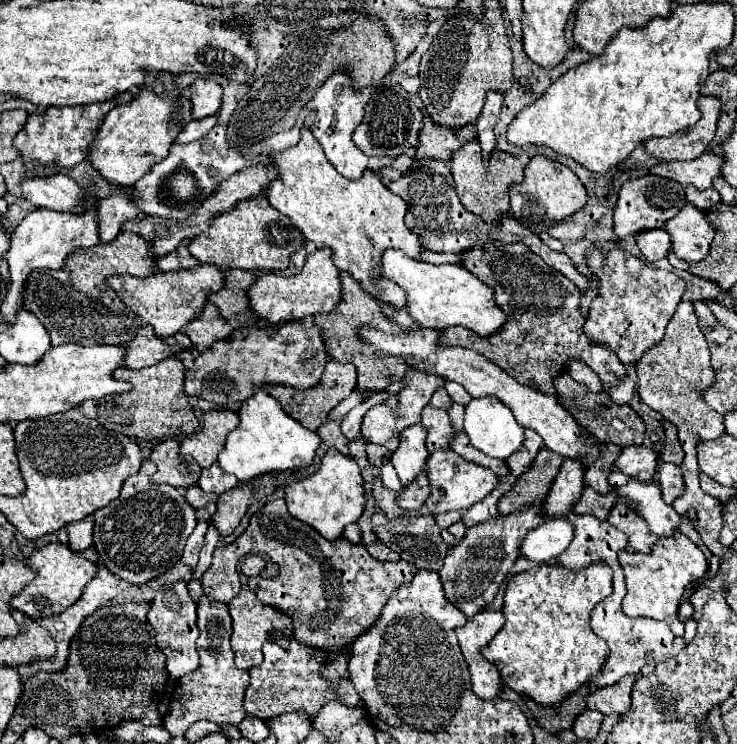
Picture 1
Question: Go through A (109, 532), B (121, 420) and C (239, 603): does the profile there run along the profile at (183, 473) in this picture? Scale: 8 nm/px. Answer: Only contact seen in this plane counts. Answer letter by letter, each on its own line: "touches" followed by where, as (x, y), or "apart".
A: touches (154, 472)
B: touches (166, 439)
C: apart

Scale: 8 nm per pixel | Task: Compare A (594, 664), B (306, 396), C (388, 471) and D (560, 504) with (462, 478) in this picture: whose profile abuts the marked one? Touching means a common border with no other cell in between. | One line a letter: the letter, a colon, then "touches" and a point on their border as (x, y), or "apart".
A: apart
B: apart
C: apart
D: apart

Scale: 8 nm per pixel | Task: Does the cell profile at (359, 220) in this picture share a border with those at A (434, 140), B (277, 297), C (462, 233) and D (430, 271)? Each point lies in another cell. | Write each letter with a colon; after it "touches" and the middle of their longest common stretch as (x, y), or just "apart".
A: apart
B: touches (331, 256)
C: touches (404, 215)
D: touches (389, 279)

